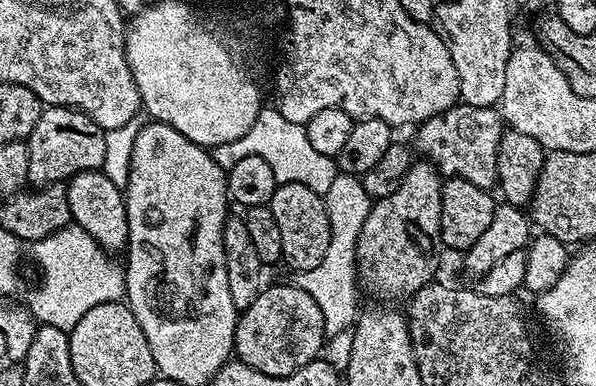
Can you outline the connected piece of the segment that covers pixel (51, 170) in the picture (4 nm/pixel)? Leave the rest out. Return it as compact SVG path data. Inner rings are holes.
M46 107L42 111L39 122L35 122L35 130L31 130L28 138L29 184L44 186L46 184L59 184L68 182L75 174L86 172L92 168L101 170L106 167L105 155L109 152L107 133L85 112L75 108Z

